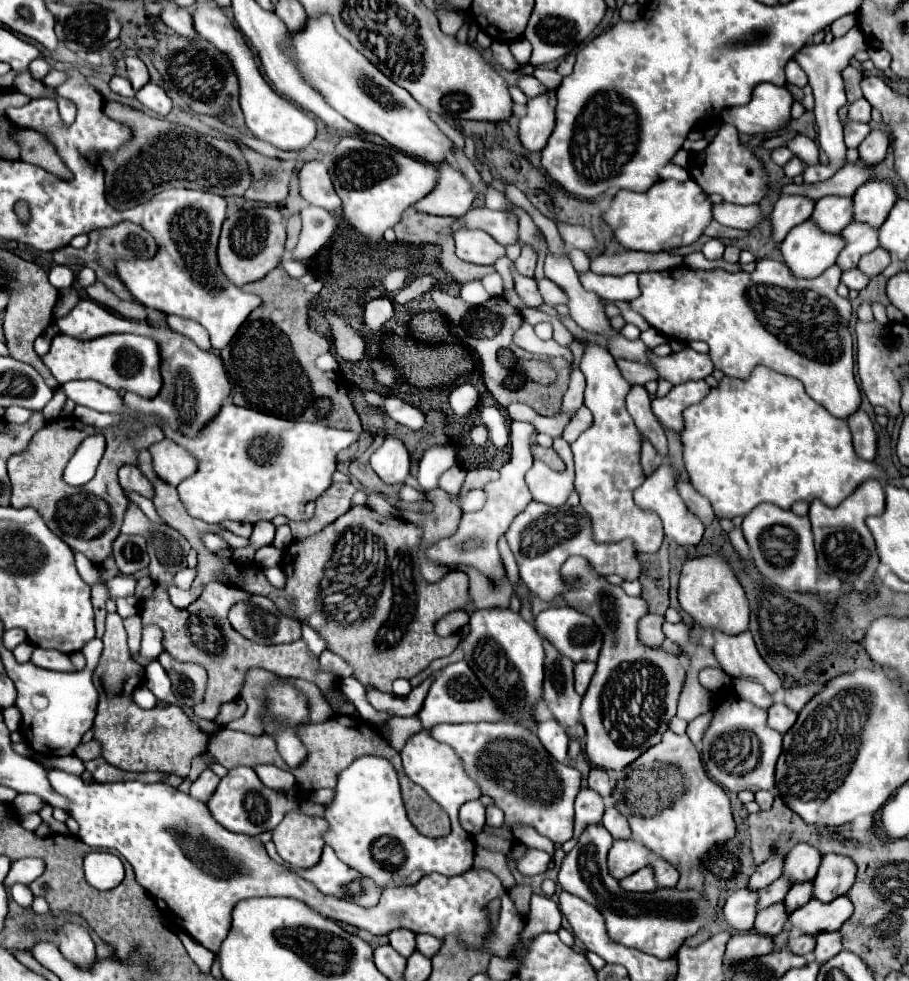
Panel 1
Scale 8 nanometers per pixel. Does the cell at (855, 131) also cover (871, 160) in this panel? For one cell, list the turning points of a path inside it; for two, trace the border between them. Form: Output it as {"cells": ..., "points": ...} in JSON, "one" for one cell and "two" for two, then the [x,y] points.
{"cells":"two","points":[[858,149],[859,144],[863,142],[863,140],[872,132],[873,129]]}

